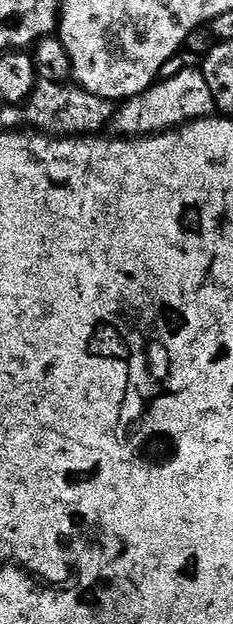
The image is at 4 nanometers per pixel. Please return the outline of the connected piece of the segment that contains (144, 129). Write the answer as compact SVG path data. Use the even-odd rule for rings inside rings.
M200 68L181 69L174 77L169 77L166 81L158 80L147 92L122 102L115 110L111 127L120 136L149 136L151 133L176 129L177 126L187 121L195 121L198 117L208 117L214 109L213 96Z

